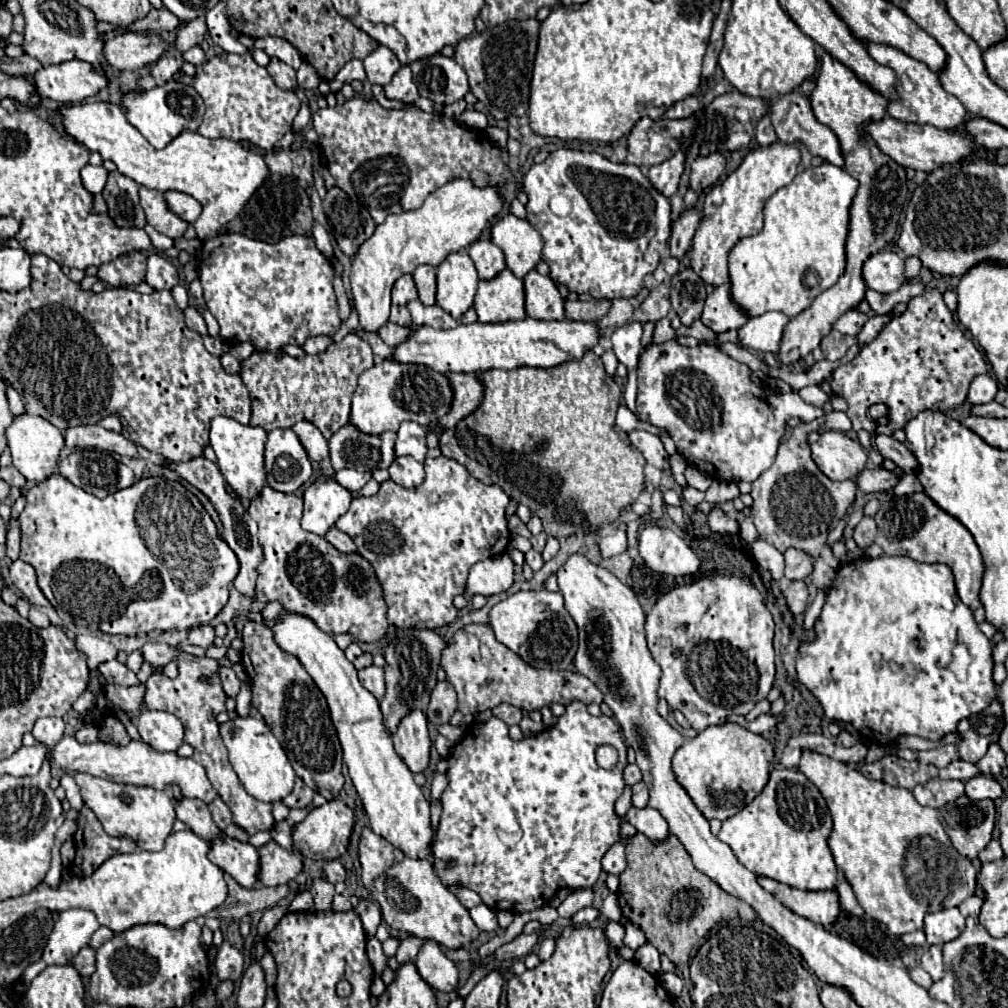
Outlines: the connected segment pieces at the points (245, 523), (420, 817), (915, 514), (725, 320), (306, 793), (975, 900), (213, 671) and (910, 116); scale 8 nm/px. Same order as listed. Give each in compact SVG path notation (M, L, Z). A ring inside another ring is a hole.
M200 457L200 459L192 459L188 463L178 463L176 469L174 469L180 477L184 477L186 481L190 481L194 487L198 487L216 507L216 511L220 513L220 519L224 523L224 529L222 529L222 539L230 545L230 549L236 553L238 561L240 561L240 573L236 575L234 579L234 587L250 597L250 599L256 599L258 595L258 589L256 589L256 577L258 577L258 565L262 563L262 547L258 543L258 537L256 537L256 521L248 515L246 507L242 505L242 501L226 487L226 481L218 469L216 463L210 463L208 459Z
M290 613L278 615L274 635L280 649L296 655L312 675L318 689L324 693L344 751L344 761L350 769L350 777L364 803L364 811L374 833L382 835L410 859L430 859L434 839L430 805L426 803L422 789L414 783L410 769L396 755L390 739L392 735L386 731L382 721L378 701L360 685L354 665L344 657L344 651L336 645L336 641L328 633L320 631L308 617Z
M926 493L892 497L880 505L874 519L878 525L876 545L882 547L884 555L904 555L920 563L946 563L954 571L962 603L972 611L982 605L978 593L982 587L984 563L972 533L956 517L942 511Z
M722 283L706 297L700 319L714 333L724 333L728 329L740 329L750 317L744 315L738 305L734 305L730 297L730 283Z
M296 779L296 785L294 785L294 791L288 795L288 797L284 797L282 801L284 801L284 805L286 807L298 807L298 809L304 809L304 807L308 807L310 803L312 803L312 795L314 795L314 791L306 785L306 783L302 783L302 779Z
M972 895L972 897L968 897L966 901L962 901L960 905L958 905L958 909L960 909L960 913L964 915L964 917L976 917L978 913L980 913L980 909L982 909L982 897L976 897L976 895Z
M146 643L142 647L142 655L144 655L144 661L148 661L154 667L150 679L144 683L146 695L144 695L142 707L168 711L182 721L184 743L192 745L192 749L194 749L192 759L206 769L212 787L218 791L220 799L230 807L230 811L234 815L234 823L238 827L242 827L248 835L254 835L258 831L268 831L274 825L272 805L262 803L244 791L242 783L238 781L236 771L230 767L228 751L226 751L226 745L222 743L222 737L218 731L216 715L226 711L226 693L224 693L220 677L218 677L218 667L220 667L218 661L210 659L210 657L188 655L166 643ZM170 661L178 663L178 677L174 677L174 679L168 679L162 673L162 667L168 665Z
M864 43L868 53L882 65L888 65L894 69L894 73L898 75L898 83L900 83L900 101L890 101L888 103L888 115L896 117L900 121L908 121L908 123L918 123L918 125L934 125L938 129L956 129L964 117L966 117L966 107L950 93L944 91L940 79L936 73L932 73L924 63L912 59L910 55L888 47L888 45L880 45L880 43Z

